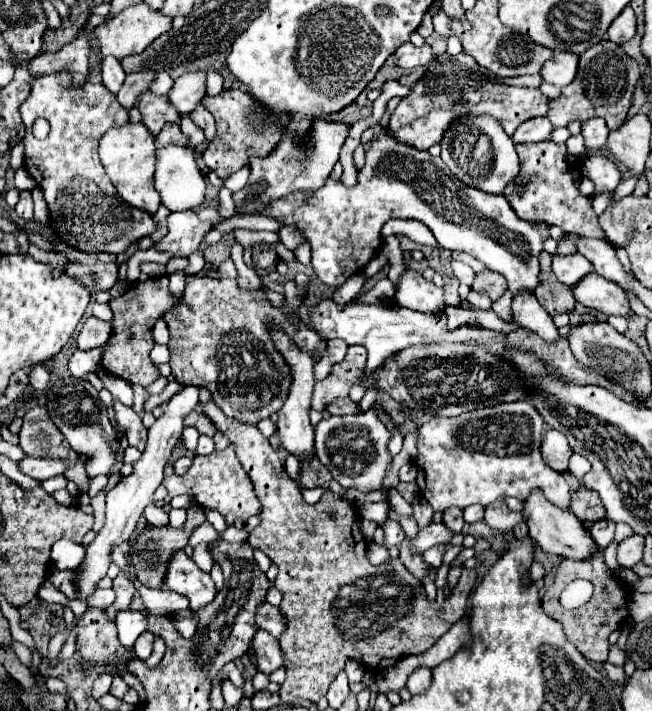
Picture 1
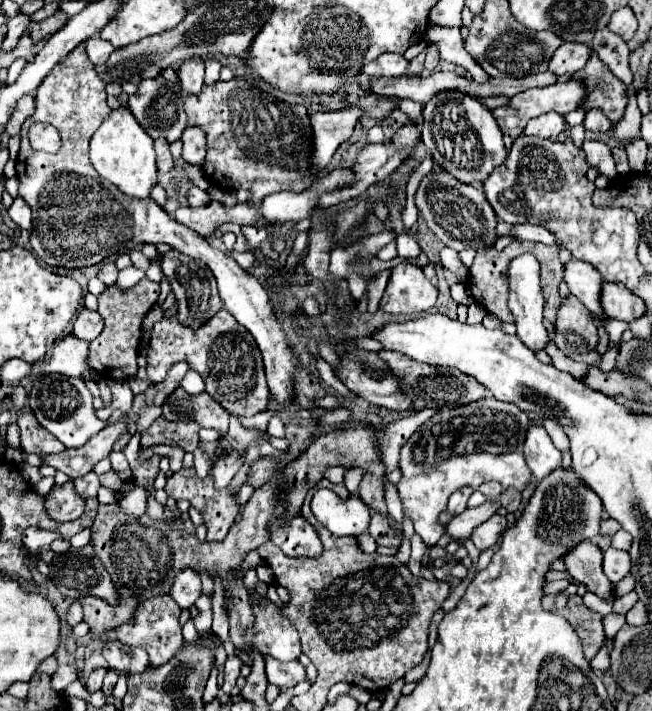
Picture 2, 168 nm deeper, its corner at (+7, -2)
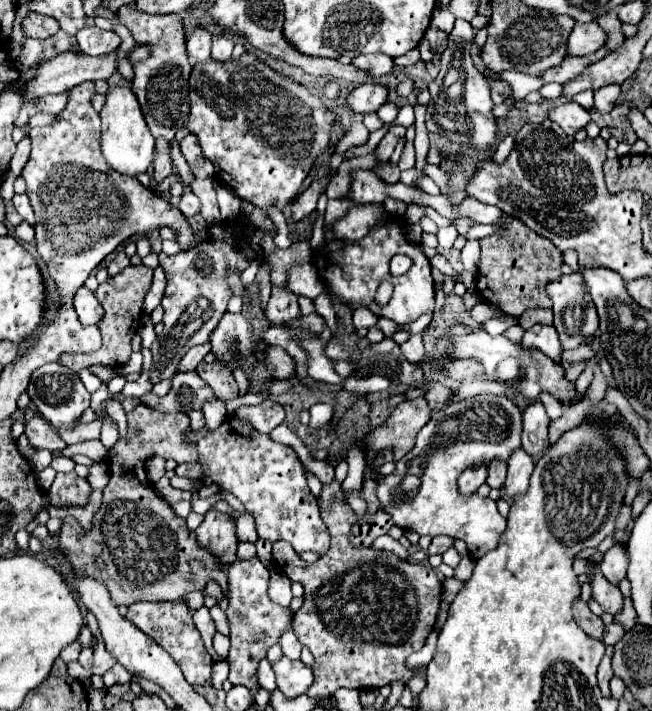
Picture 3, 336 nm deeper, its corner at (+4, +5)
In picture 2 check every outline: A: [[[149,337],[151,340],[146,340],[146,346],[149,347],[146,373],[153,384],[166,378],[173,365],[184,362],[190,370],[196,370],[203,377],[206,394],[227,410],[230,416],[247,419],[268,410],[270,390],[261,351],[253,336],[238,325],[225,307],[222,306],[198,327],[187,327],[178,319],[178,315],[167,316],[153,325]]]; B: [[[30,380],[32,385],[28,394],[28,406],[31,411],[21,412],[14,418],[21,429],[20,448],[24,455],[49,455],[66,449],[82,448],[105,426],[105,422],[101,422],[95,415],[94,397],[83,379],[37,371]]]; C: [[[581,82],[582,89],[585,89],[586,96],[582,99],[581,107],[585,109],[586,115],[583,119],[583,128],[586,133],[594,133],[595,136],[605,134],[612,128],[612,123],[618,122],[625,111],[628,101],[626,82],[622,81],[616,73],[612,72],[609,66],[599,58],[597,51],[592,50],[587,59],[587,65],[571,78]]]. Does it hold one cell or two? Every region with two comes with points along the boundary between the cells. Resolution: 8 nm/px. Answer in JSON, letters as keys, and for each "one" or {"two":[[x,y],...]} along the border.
{"A":"one","B":{"two":[[31,410],[33,416],[66,448]]},"C":{"two":[[586,111],[598,108],[611,123]]}}

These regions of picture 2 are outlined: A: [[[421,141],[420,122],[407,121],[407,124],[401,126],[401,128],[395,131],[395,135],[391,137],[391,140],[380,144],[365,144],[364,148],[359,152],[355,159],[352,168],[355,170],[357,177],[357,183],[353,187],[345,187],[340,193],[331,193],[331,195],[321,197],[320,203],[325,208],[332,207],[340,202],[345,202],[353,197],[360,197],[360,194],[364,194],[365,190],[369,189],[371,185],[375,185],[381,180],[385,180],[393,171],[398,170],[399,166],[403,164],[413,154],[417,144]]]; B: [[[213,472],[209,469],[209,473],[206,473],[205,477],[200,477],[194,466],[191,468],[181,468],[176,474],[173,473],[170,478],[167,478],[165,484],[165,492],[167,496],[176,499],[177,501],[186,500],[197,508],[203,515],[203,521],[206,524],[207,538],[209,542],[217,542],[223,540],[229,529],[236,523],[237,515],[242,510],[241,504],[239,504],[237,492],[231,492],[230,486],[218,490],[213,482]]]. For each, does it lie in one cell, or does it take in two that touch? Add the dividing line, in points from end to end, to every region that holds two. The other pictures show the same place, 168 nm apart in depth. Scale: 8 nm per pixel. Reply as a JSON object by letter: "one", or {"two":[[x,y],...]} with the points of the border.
{"A":"one","B":"one"}

